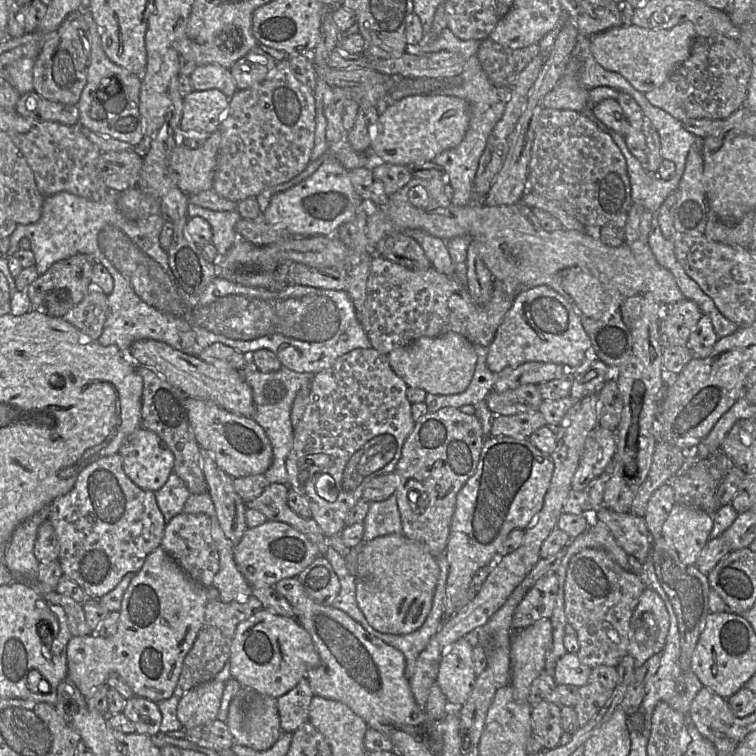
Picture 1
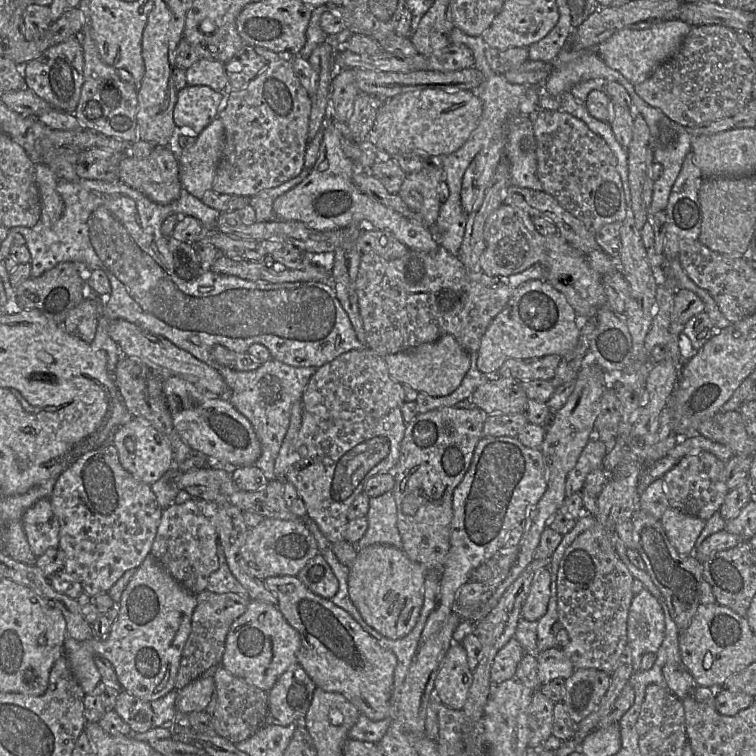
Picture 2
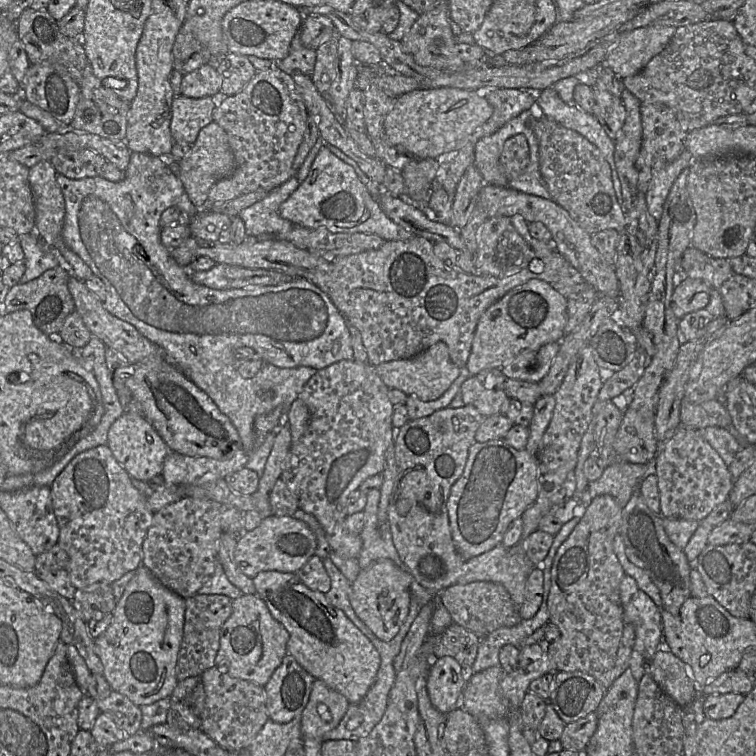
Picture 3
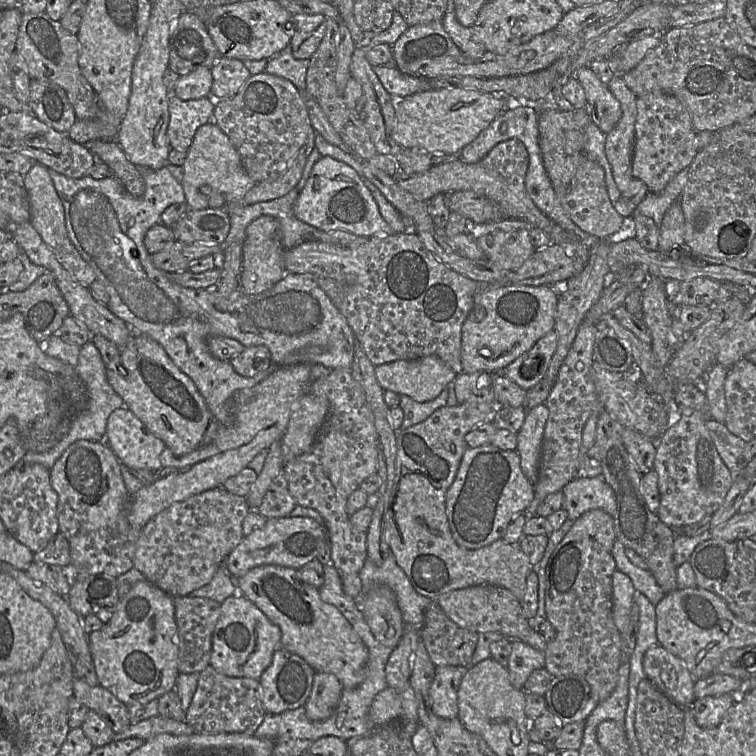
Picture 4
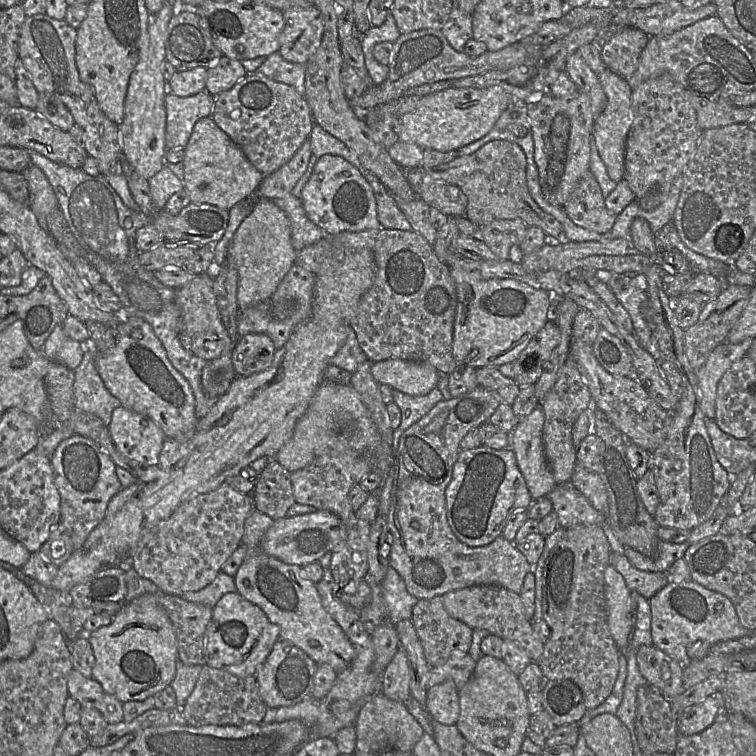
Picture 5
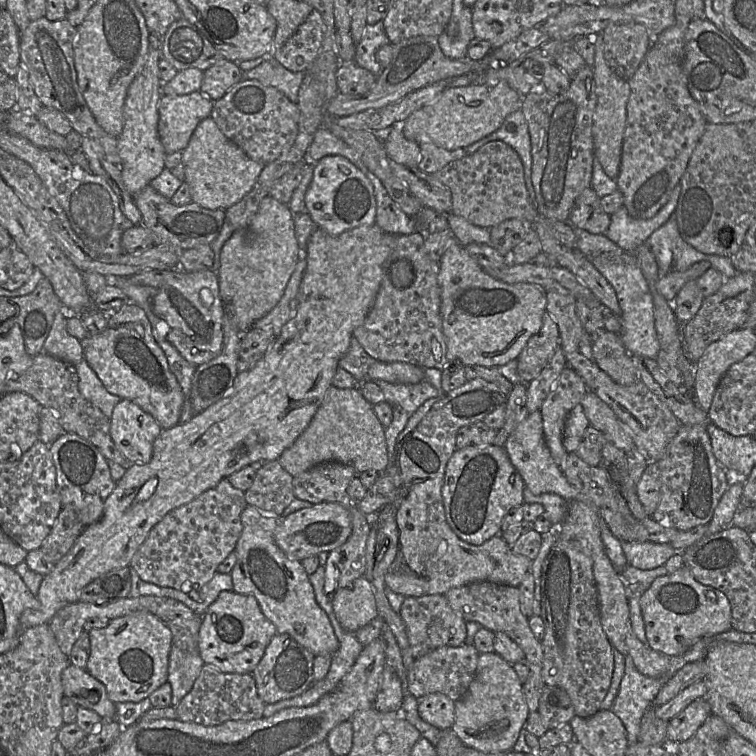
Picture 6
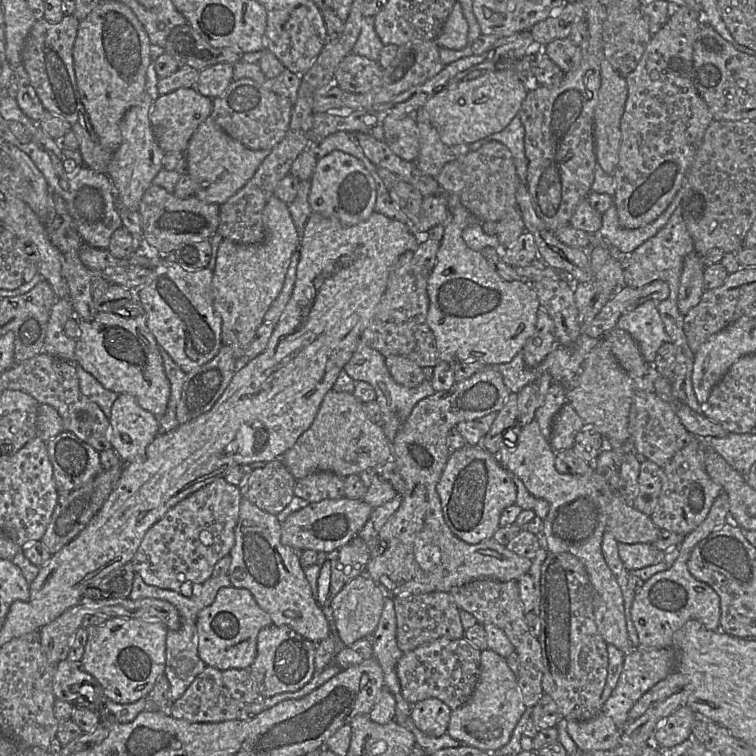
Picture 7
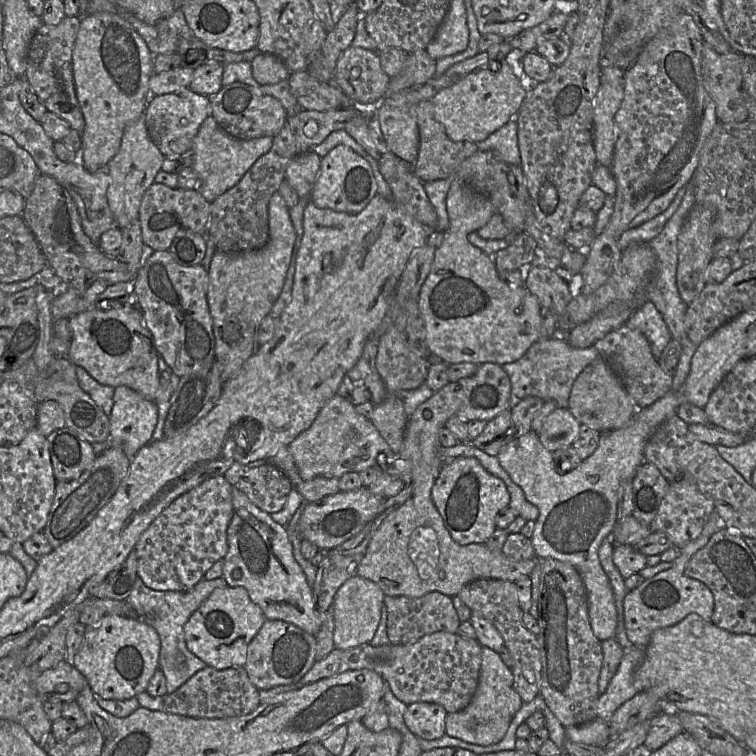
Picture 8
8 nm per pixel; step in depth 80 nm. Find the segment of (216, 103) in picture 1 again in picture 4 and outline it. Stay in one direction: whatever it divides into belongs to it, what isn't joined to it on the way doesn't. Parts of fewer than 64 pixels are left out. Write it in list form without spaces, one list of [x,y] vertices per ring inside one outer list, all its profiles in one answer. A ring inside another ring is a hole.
[[[171,94],[167,128],[171,149],[188,151],[197,129],[210,121],[213,122],[214,108],[215,100],[211,96],[180,100]]]

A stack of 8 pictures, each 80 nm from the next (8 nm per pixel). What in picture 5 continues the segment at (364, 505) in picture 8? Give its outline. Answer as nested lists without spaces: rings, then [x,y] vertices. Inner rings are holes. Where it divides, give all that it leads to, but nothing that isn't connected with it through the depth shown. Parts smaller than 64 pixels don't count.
[[[326,510],[275,519],[266,531],[260,549],[284,563],[300,567],[318,561],[325,553],[333,552],[334,548],[344,542],[345,530],[341,520]]]

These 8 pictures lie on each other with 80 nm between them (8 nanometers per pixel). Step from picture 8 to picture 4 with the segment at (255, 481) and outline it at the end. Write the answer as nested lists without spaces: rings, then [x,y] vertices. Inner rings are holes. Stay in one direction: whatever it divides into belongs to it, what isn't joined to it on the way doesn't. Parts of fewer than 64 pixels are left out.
[[[281,470],[266,491],[258,511],[267,519],[287,517],[296,505],[288,490],[284,470]]]

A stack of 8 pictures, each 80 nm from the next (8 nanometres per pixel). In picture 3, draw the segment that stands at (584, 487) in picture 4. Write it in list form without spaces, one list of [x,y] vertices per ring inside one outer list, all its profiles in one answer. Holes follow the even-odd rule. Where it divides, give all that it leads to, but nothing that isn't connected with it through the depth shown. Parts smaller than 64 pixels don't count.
[[[654,459],[647,464],[620,461],[604,468],[599,479],[588,481],[586,490],[578,499],[579,505],[574,510],[574,517],[583,516],[586,506],[595,497],[601,495],[614,497],[619,506],[623,508],[632,493],[638,489],[640,482],[651,474],[654,474]]]

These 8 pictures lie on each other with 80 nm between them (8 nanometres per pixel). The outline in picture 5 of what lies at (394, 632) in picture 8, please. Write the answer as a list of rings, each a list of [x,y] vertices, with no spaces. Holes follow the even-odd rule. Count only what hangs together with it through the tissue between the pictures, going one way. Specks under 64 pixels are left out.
[[[441,597],[419,599],[413,607],[410,620],[431,667],[441,666],[451,657],[462,657],[465,653],[469,653],[472,644],[473,629],[452,618],[445,610]]]

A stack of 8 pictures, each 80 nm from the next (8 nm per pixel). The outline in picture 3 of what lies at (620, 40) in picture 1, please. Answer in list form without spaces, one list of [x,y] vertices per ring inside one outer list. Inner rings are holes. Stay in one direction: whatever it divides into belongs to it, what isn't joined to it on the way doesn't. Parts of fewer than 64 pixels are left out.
[[[647,26],[624,33],[604,64],[622,79],[633,76],[665,49],[675,32],[672,26]]]

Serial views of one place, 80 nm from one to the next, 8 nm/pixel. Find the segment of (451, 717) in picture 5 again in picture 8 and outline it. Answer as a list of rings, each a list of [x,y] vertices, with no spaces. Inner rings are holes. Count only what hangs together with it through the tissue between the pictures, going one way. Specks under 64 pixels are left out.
[[[415,702],[407,705],[404,722],[417,738],[435,740],[446,734],[447,714],[439,704]]]

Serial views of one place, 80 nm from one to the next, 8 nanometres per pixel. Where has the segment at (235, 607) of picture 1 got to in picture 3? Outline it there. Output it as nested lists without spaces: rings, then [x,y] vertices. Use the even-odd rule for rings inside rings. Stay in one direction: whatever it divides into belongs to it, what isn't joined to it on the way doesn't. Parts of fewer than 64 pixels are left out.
[[[196,594],[185,599],[183,636],[177,661],[178,681],[192,676],[200,677],[205,670],[215,666],[220,631],[232,613],[232,601],[222,594]]]

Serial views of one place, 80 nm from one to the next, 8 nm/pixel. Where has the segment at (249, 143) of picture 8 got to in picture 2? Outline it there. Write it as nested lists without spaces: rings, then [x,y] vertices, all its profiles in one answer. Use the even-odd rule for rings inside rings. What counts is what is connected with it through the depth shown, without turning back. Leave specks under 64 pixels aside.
[[[220,119],[212,121],[198,136],[196,142],[189,149],[182,152],[179,158],[179,178],[182,187],[192,196],[201,200],[209,191],[212,191],[213,181],[224,148],[224,127]]]

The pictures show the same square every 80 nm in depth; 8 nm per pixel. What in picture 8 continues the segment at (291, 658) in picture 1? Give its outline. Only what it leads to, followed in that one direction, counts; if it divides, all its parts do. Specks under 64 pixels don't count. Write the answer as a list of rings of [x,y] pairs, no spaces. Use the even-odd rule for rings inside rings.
[[[218,587],[185,624],[184,633],[187,648],[213,668],[244,667],[248,644],[258,633],[265,620],[266,617],[262,609],[251,600],[244,587]]]

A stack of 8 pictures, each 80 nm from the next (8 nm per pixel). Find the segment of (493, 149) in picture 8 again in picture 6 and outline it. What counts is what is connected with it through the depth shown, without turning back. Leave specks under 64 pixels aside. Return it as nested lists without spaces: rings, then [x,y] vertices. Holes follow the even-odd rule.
[[[521,109],[509,114],[502,126],[495,132],[465,147],[466,154],[472,154],[484,144],[501,140],[511,146],[520,156],[524,168],[525,185],[531,201],[535,201],[535,191],[532,184],[531,141],[528,124]]]

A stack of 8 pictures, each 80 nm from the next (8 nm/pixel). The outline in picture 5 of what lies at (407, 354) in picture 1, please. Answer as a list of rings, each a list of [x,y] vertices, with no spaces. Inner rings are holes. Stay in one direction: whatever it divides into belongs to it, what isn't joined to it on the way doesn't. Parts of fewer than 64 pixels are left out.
[[[387,359],[372,362],[371,374],[378,384],[385,384],[411,396],[424,396],[437,388],[439,373],[426,362]]]

